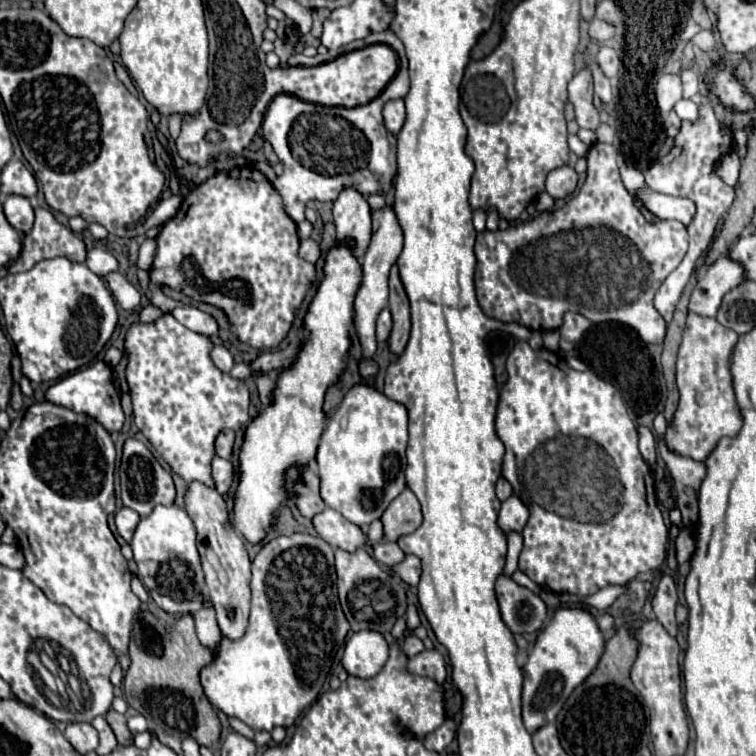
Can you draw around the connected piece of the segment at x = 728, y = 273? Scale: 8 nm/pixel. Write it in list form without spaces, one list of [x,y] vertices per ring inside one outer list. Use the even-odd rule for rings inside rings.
[[[729,256],[715,260],[699,278],[691,294],[689,310],[701,316],[717,316],[723,296],[743,282],[745,282],[745,272],[739,262],[735,262]]]

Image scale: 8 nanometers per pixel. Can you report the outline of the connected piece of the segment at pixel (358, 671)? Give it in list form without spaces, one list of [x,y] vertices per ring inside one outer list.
[[[359,630],[349,636],[341,664],[353,676],[373,678],[385,666],[387,658],[389,644],[383,634],[375,634],[375,630]]]

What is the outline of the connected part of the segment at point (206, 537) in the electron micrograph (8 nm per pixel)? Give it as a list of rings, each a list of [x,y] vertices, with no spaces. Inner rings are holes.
[[[191,482],[185,494],[185,510],[197,528],[197,550],[201,554],[209,598],[217,612],[217,624],[223,636],[237,640],[243,636],[247,628],[249,600],[251,600],[251,590],[249,590],[251,568],[243,538],[231,526],[227,502],[221,498],[221,494],[215,488],[209,488],[201,482]]]

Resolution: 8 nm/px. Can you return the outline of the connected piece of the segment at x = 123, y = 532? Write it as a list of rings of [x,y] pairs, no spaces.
[[[121,508],[115,512],[115,526],[117,526],[117,532],[119,536],[125,540],[125,542],[131,542],[131,536],[137,528],[137,524],[141,520],[139,514],[131,508]]]

